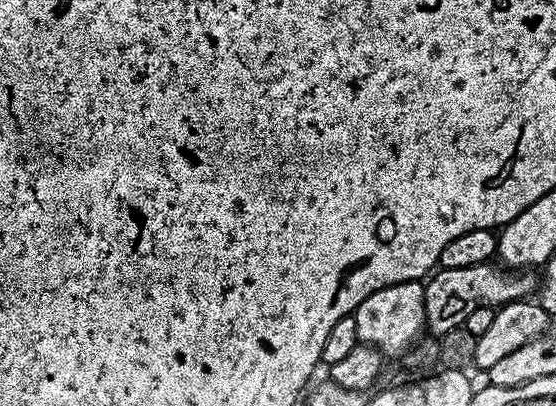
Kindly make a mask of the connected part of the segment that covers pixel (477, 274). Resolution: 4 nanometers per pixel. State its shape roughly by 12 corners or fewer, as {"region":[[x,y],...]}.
{"region":[[481,262],[435,269],[424,285],[426,330],[465,326],[476,308],[529,299],[534,272]]}

